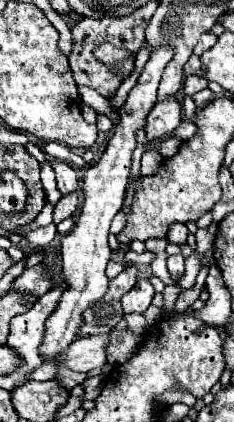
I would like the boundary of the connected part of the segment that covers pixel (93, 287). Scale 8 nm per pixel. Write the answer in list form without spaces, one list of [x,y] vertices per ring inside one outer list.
[[[161,45],[153,53],[153,57],[147,61],[137,85],[129,91],[129,97],[127,97],[125,105],[121,107],[121,123],[115,125],[115,133],[109,139],[109,145],[107,145],[103,157],[99,159],[99,163],[95,163],[93,167],[89,167],[85,171],[85,177],[83,177],[83,209],[81,209],[73,229],[61,241],[63,281],[67,283],[67,289],[61,293],[61,299],[59,299],[53,315],[49,315],[49,319],[45,321],[43,345],[39,349],[39,355],[45,363],[57,361],[55,357],[59,357],[59,355],[51,355],[51,335],[67,335],[67,321],[83,321],[85,309],[93,307],[93,303],[97,303],[101,299],[101,295],[105,295],[105,291],[107,291],[109,279],[105,275],[105,267],[107,267],[109,257],[111,257],[111,249],[107,243],[109,225],[111,225],[111,219],[117,215],[117,211],[121,209],[121,203],[123,203],[123,193],[125,193],[129,167],[131,167],[131,151],[135,147],[135,131],[145,123],[147,113],[155,105],[159,79],[161,79],[165,65],[171,61],[171,57],[173,57],[173,51],[167,45]]]

